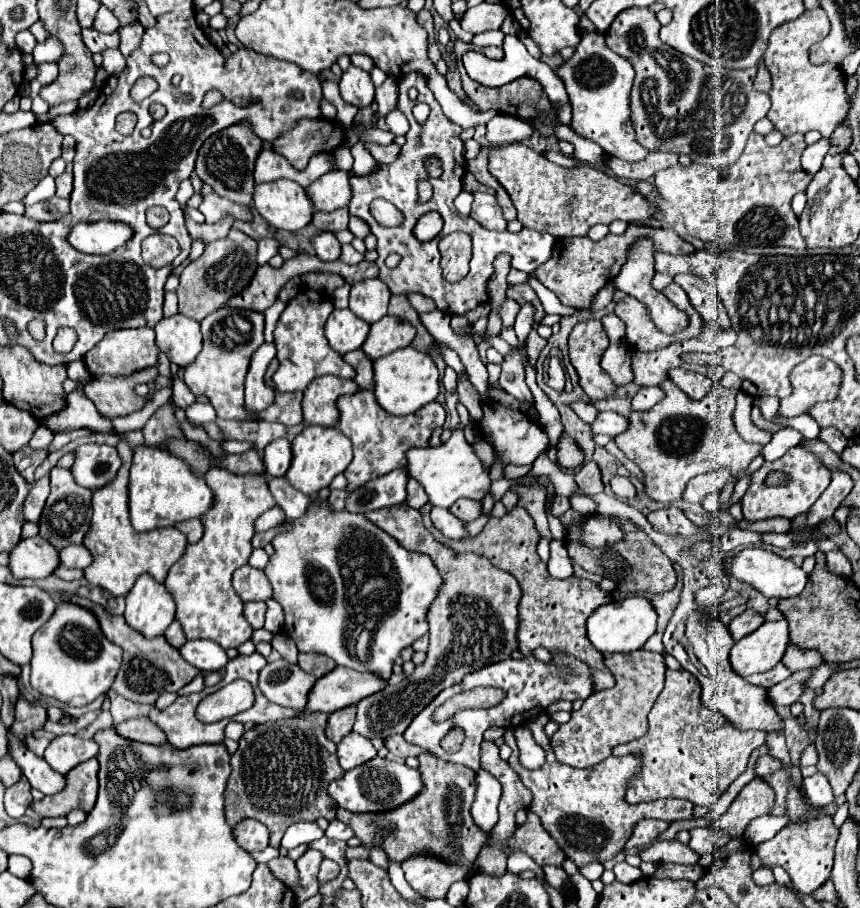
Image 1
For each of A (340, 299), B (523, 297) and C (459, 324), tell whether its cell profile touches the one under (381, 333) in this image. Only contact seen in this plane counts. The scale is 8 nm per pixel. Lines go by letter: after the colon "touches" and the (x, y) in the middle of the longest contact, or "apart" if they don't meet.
A: apart
B: apart
C: apart

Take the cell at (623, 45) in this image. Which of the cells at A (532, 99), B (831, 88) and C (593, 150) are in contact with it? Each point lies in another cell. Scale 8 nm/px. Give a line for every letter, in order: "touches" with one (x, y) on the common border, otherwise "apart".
A: apart
B: touches (770, 104)
C: apart

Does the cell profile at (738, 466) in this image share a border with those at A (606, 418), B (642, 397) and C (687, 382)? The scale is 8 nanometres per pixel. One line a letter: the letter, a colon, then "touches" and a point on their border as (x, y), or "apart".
A: touches (625, 430)
B: touches (654, 403)
C: touches (685, 394)

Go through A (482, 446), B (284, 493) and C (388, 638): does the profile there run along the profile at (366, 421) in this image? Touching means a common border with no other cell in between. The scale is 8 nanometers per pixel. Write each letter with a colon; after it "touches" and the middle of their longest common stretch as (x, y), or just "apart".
A: apart
B: apart
C: touches (332, 507)

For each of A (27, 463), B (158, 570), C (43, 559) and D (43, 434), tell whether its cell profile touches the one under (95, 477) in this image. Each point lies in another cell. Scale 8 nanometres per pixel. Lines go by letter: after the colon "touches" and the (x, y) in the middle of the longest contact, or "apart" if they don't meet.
A: apart
B: touches (115, 474)
C: apart
D: apart

